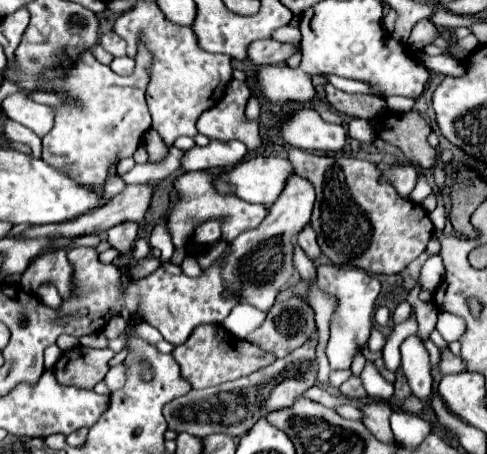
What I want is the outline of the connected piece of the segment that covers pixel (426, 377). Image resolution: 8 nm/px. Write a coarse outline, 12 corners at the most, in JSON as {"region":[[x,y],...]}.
{"region":[[416,336],[402,346],[402,372],[412,394],[428,404],[430,358]]}

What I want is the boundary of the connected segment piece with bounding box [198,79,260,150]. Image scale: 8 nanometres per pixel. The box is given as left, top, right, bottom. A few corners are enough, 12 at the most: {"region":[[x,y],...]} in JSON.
{"region":[[232,79],[222,100],[202,112],[198,132],[210,140],[260,146],[246,116],[247,82]]}

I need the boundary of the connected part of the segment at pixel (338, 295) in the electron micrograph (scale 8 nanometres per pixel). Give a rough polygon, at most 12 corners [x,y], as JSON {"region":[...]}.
{"region":[[320,264],[336,298],[326,355],[350,369],[368,342],[380,282],[360,268]]}

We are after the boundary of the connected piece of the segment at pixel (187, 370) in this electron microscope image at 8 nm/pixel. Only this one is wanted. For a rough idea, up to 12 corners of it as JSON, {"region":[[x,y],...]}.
{"region":[[220,324],[172,350],[192,388],[264,368],[268,352]]}

